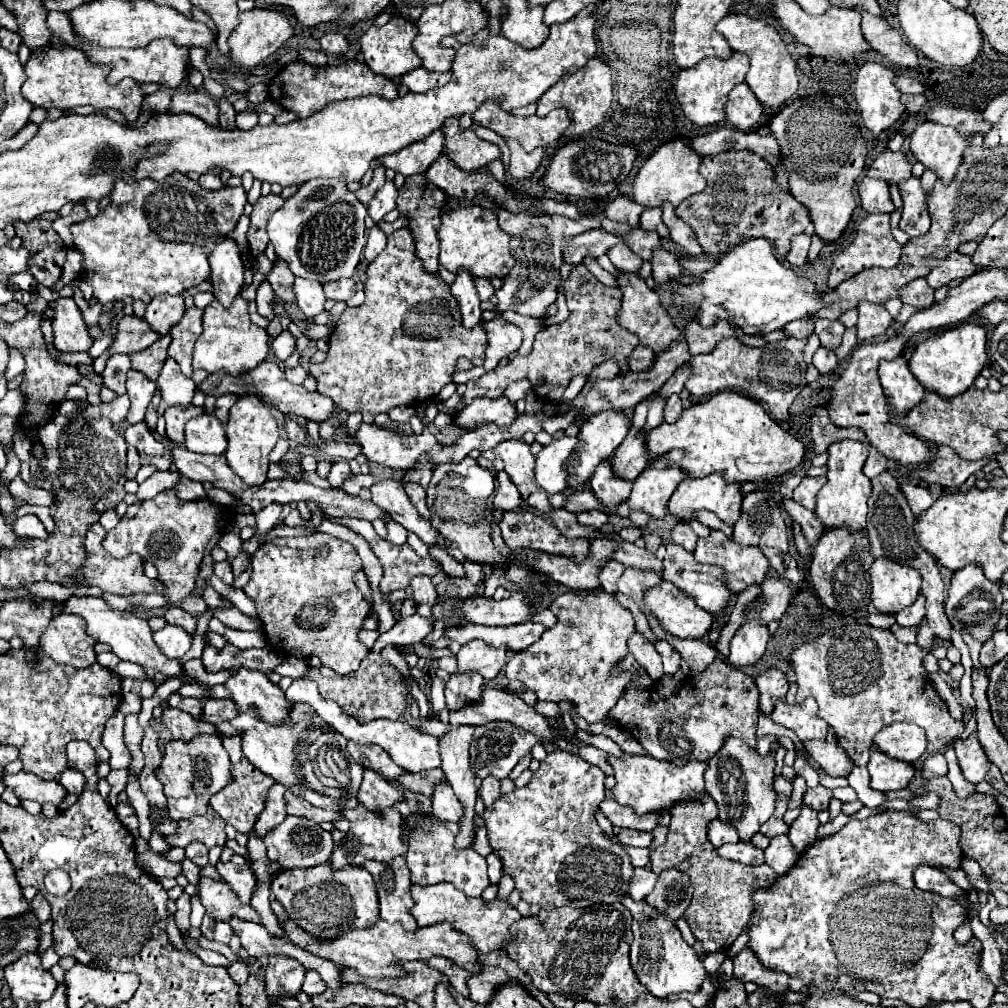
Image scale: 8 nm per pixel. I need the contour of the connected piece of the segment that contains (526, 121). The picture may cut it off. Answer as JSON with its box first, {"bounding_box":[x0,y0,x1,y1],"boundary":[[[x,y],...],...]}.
{"bounding_box":[472,102,568,152],"boundary":[[[484,102],[472,114],[472,126],[484,126],[502,138],[518,140],[524,150],[532,152],[538,146],[558,142],[560,134],[568,128],[568,112],[564,108],[552,110],[548,116],[526,116],[518,118],[510,112],[500,110],[496,102]]]}

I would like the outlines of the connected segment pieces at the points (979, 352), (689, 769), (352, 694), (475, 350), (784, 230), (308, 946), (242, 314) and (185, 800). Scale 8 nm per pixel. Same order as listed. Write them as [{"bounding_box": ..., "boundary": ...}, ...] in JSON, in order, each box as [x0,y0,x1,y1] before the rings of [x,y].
[{"bounding_box":[908,324,986,398],"boundary":[[[962,324],[956,330],[942,330],[920,342],[908,360],[908,368],[928,392],[940,398],[954,398],[972,386],[986,362],[986,328],[982,324]]]},{"bounding_box":[608,754,708,814],"boundary":[[[626,754],[622,760],[610,756],[608,758],[614,768],[614,798],[622,806],[630,806],[636,814],[648,812],[664,812],[674,808],[682,802],[696,802],[702,800],[708,792],[704,788],[704,772],[708,768],[706,762],[692,760],[682,768],[674,766],[672,762],[660,762],[652,756],[630,756]]]},{"bounding_box":[308,652,410,724],"boundary":[[[368,652],[368,656],[362,660],[360,668],[348,676],[334,674],[334,670],[328,670],[326,666],[310,666],[308,680],[318,684],[320,696],[334,700],[346,714],[354,716],[360,724],[376,720],[376,718],[390,718],[400,720],[406,712],[406,700],[410,696],[406,678],[378,652]]]},{"bounding_box":[308,228,486,422],"boundary":[[[400,228],[388,236],[386,248],[370,262],[366,282],[366,300],[358,308],[346,308],[330,334],[330,350],[322,364],[310,364],[308,372],[318,380],[318,392],[330,396],[336,406],[354,414],[362,414],[362,422],[372,422],[376,414],[388,412],[400,404],[428,402],[452,382],[454,364],[460,356],[468,358],[474,366],[484,364],[486,334],[482,326],[464,330],[460,326],[460,310],[450,294],[450,286],[434,274],[420,272],[420,262],[412,250],[412,236]]]},{"bounding_box":[676,150,810,260],"boundary":[[[728,150],[706,156],[700,164],[700,174],[706,178],[704,192],[686,198],[676,208],[676,216],[694,230],[704,254],[712,258],[716,258],[720,250],[736,246],[736,242],[766,238],[782,260],[790,250],[790,238],[804,232],[810,224],[808,210],[804,210],[790,192],[776,186],[772,168],[758,154],[748,150]]]},{"bounding_box":[284,920,482,978],"boundary":[[[288,920],[284,924],[284,930],[286,930],[286,936],[296,946],[300,946],[320,958],[328,958],[332,962],[340,962],[348,968],[354,968],[362,976],[400,978],[400,976],[406,976],[406,970],[400,966],[400,962],[406,962],[406,960],[424,960],[426,962],[432,956],[444,956],[444,958],[456,962],[458,966],[464,966],[464,970],[468,970],[470,974],[478,974],[480,966],[482,966],[478,960],[478,950],[472,946],[472,940],[448,922],[418,928],[412,934],[412,932],[404,930],[398,922],[388,924],[384,920],[378,920],[372,928],[350,930],[342,938],[336,938],[336,942],[320,942],[320,940],[312,938],[310,934],[304,934],[304,930],[300,930],[292,920]]]},{"bounding_box":[194,296,270,376],"boundary":[[[240,296],[230,308],[222,308],[220,302],[212,302],[202,316],[202,334],[194,346],[194,368],[202,368],[210,374],[228,372],[232,376],[242,376],[244,372],[256,368],[270,350],[270,336],[264,328],[258,328],[248,316],[248,302]]]},{"bounding_box":[158,738,232,820],"boundary":[[[194,738],[192,742],[168,742],[164,750],[162,764],[158,768],[158,778],[164,784],[164,794],[168,798],[168,814],[172,820],[186,820],[196,814],[206,814],[208,800],[232,782],[230,758],[224,750],[220,738]]]}]

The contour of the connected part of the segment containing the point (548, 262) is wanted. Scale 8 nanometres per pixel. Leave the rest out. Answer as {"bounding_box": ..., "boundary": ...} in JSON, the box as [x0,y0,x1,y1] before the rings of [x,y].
{"bounding_box":[472,192,601,318],"boundary":[[[478,192],[476,198],[472,200],[474,206],[480,206],[484,210],[492,210],[498,218],[498,226],[510,234],[512,242],[512,256],[516,258],[514,268],[508,272],[504,278],[504,284],[500,290],[496,290],[498,298],[498,310],[514,310],[524,316],[532,318],[546,318],[546,310],[550,304],[556,302],[556,288],[558,288],[558,278],[560,278],[560,266],[562,266],[562,250],[566,248],[566,238],[572,238],[576,234],[582,234],[590,228],[601,228],[601,214],[590,216],[590,218],[580,218],[580,220],[570,220],[566,216],[532,216],[526,214],[524,210],[518,214],[508,212],[506,208],[498,206],[490,196],[484,192]]]}

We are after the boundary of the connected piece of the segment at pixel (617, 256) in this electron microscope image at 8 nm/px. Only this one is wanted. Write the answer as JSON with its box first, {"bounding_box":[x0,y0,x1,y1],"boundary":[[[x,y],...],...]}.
{"bounding_box":[608,244,642,272],"boundary":[[[618,244],[614,248],[610,248],[608,252],[610,262],[620,270],[620,272],[638,272],[638,268],[642,266],[642,258],[636,256],[632,250],[628,250],[628,246]]]}

